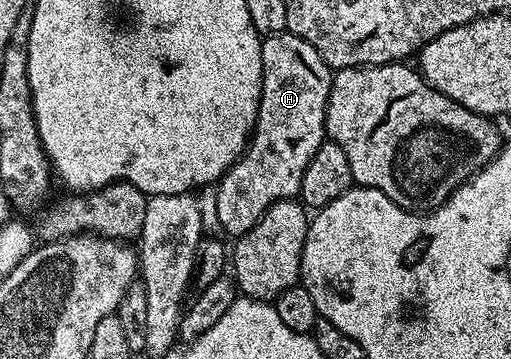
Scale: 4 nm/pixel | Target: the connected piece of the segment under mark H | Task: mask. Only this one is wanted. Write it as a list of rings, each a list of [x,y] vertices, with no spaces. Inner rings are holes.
[[[291,32],[276,33],[270,37],[264,38],[261,43],[261,102],[259,103],[259,111],[257,112],[257,123],[253,127],[253,136],[250,137],[248,145],[245,147],[244,153],[237,158],[227,172],[216,182],[217,198],[215,199],[215,211],[219,211],[219,223],[221,224],[220,232],[230,233],[233,239],[243,236],[247,231],[251,231],[251,227],[255,227],[255,223],[259,223],[259,219],[265,212],[271,208],[276,201],[288,201],[296,198],[301,191],[303,183],[303,171],[307,171],[307,163],[311,163],[311,155],[315,155],[315,151],[319,151],[319,147],[327,140],[325,131],[325,112],[327,111],[327,103],[329,102],[329,92],[333,86],[333,73],[329,65],[319,55],[319,51],[315,51],[315,47],[311,47],[311,43],[307,43],[303,39],[299,39],[299,35]]]

